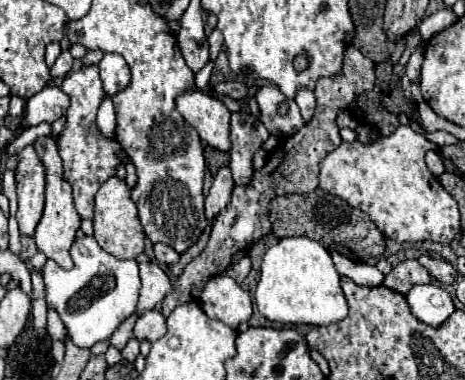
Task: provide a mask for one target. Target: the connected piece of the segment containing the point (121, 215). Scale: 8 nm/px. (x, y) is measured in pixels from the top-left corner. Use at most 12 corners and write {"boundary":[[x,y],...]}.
{"boundary":[[112,175],[94,199],[94,239],[136,259],[146,235],[124,179]]}

